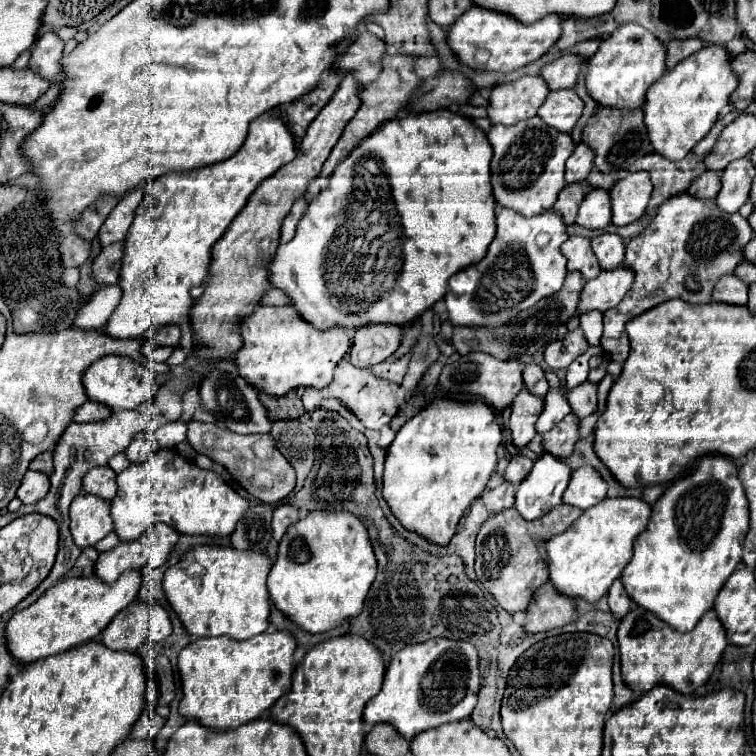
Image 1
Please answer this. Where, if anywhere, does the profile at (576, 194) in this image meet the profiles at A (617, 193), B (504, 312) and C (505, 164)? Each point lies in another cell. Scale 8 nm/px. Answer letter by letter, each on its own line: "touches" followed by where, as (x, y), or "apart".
A: apart
B: touches (561, 215)
C: touches (558, 195)

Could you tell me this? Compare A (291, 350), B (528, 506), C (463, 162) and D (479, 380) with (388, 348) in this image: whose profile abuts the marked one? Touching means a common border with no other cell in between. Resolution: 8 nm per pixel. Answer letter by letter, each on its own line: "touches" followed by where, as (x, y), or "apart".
A: touches (350, 345)
B: apart
C: touches (379, 323)
D: apart

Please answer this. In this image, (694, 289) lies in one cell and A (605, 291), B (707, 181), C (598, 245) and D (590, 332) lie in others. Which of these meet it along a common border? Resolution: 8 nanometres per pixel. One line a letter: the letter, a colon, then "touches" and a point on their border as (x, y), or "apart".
A: touches (627, 290)
B: touches (698, 197)
C: touches (624, 251)
D: touches (602, 328)

